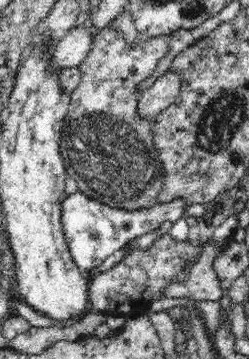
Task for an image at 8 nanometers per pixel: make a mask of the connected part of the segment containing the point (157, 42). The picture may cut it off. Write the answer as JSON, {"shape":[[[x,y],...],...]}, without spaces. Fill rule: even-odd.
{"shape":[[[114,21],[110,27],[96,34],[84,60],[77,65],[82,71],[82,76],[78,88],[70,93],[69,109],[64,117],[59,147],[66,175],[74,179],[79,190],[92,200],[98,200],[112,208],[142,209],[157,203],[156,194],[160,192],[163,170],[160,168],[160,162],[156,160],[156,147],[152,139],[154,120],[144,119],[136,109],[141,95],[136,86],[154,74],[160,60],[170,51],[170,45],[167,37],[163,35],[150,37],[146,41],[141,37],[135,45],[130,45],[122,37],[118,21]]]}

